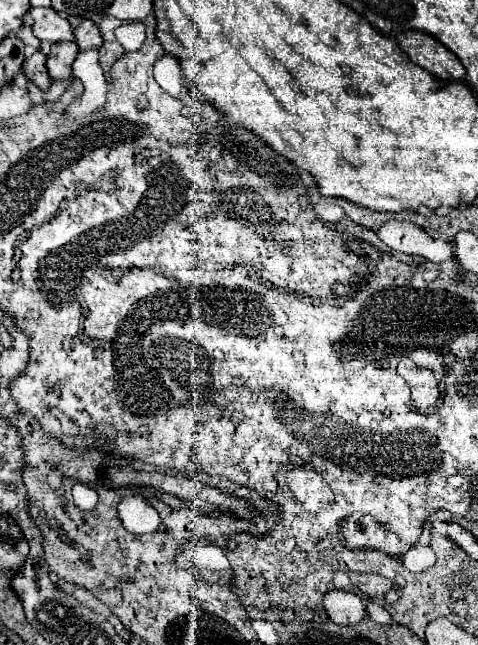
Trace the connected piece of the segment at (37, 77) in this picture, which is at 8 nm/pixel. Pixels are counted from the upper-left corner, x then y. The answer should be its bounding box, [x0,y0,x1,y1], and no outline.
[22,51,50,89]

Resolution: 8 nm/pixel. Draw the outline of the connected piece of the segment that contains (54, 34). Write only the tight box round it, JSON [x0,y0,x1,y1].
[30,7,74,43]

